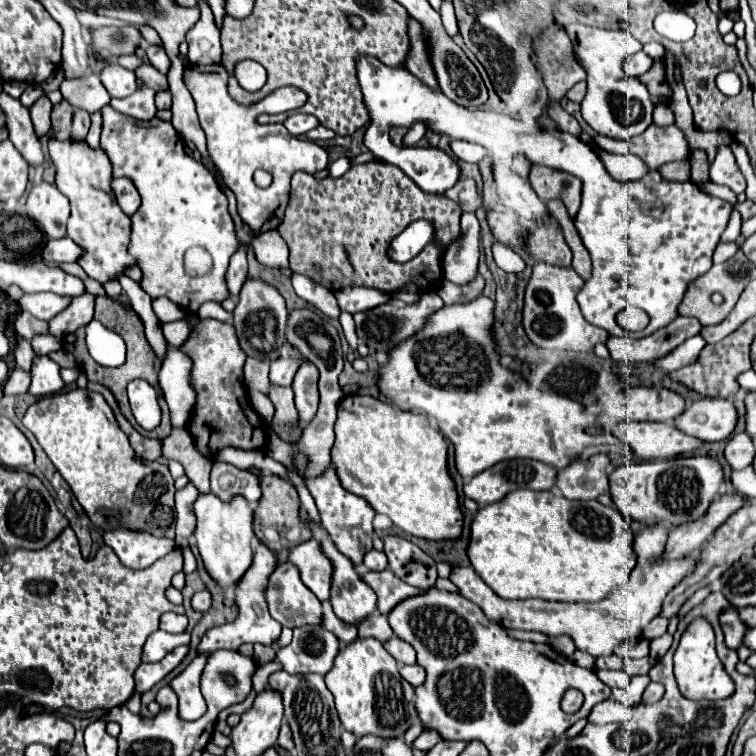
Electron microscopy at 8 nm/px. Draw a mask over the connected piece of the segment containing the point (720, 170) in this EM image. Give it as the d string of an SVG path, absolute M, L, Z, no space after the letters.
M719 146L717 148L715 162L711 164L711 182L729 186L735 194L741 194L745 190L745 178L741 174L729 146Z

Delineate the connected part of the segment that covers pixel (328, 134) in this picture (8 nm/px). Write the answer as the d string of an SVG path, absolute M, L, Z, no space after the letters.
M319 125L317 128L306 133L306 137L312 141L328 140L335 136L336 134L331 129L325 128L323 125Z

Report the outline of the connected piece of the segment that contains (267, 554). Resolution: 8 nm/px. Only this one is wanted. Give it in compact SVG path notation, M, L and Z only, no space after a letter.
M263 544L257 546L255 550L255 558L251 564L251 570L247 572L247 576L243 576L243 580L239 580L239 588L235 588L237 594L237 606L239 606L239 618L223 624L223 626L215 626L211 630L205 632L205 636L201 638L199 646L197 646L197 654L211 654L215 650L227 648L227 650L237 650L241 644L245 642L261 642L265 646L273 646L279 636L281 636L281 624L277 620L271 618L269 610L267 610L267 602L265 602L265 586L269 580L269 574L275 570L275 554L265 548Z

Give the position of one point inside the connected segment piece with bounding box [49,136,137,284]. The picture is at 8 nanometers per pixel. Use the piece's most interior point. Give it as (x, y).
(97, 224)

